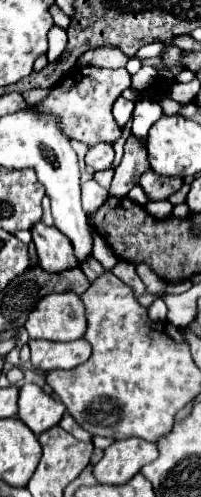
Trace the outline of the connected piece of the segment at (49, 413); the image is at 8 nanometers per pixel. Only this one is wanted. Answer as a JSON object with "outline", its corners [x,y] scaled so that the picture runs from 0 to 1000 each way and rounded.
{"outline":[[[109,775],[90,799],[90,843],[159,863],[169,875],[269,859],[328,819],[318,811],[279,807],[259,795],[229,795],[189,775]]]}

